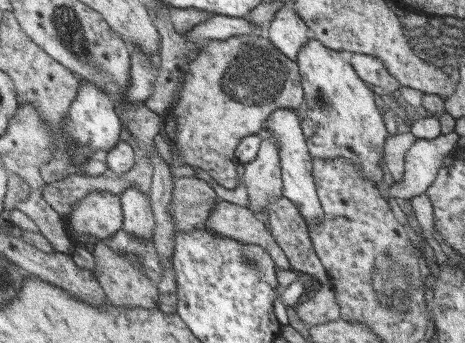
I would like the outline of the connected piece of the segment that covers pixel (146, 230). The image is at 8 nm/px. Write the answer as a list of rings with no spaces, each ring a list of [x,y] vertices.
[[[128,187],[120,194],[120,201],[125,215],[122,231],[135,237],[150,238],[153,234],[154,218],[146,193]]]

